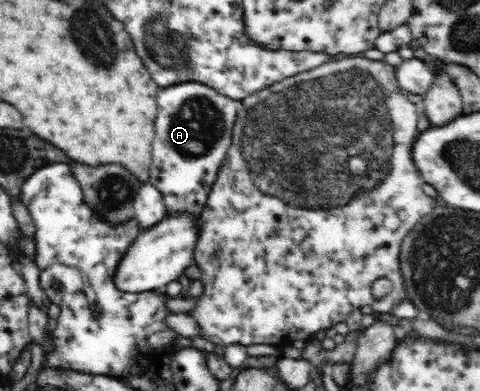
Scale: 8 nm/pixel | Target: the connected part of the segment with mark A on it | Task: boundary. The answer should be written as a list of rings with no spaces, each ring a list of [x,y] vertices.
[[[180,83],[158,93],[158,117],[156,117],[156,139],[152,141],[152,165],[149,182],[160,191],[167,209],[167,215],[191,213],[201,217],[206,209],[206,201],[216,181],[218,169],[226,159],[232,145],[232,127],[240,109],[240,101],[220,95],[215,89],[203,83]]]

